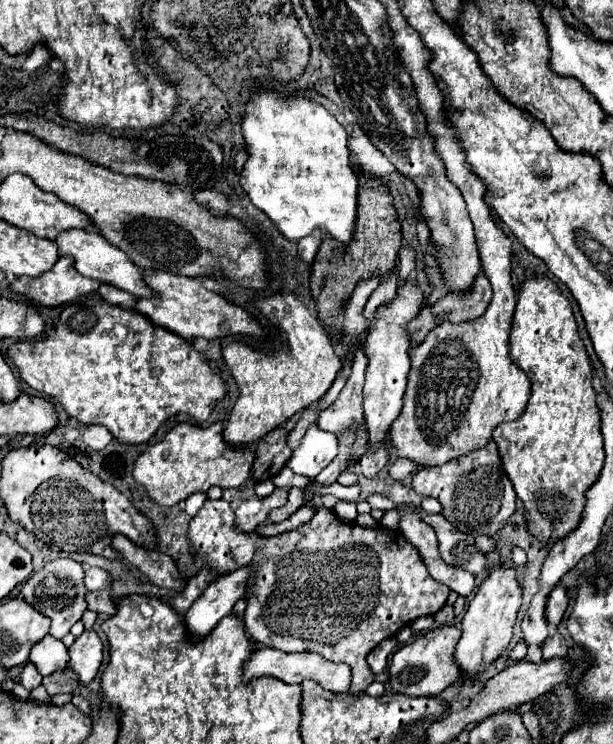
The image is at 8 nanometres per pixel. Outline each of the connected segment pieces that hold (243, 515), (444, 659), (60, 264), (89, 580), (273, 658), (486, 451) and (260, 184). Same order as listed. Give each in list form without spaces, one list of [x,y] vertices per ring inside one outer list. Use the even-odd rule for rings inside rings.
[[[275,489],[273,495],[263,499],[243,501],[235,511],[235,529],[239,533],[251,533],[257,525],[261,525],[267,519],[271,509],[285,505],[285,501],[287,501],[287,489]]]
[[[441,625],[437,629],[421,633],[415,641],[403,645],[393,653],[389,663],[389,685],[395,693],[411,695],[411,697],[435,697],[449,685],[453,685],[461,671],[453,663],[455,645],[459,641],[459,629],[455,625]]]
[[[59,257],[59,261],[41,277],[15,279],[9,287],[13,293],[29,301],[37,301],[41,307],[59,307],[71,303],[79,295],[95,293],[99,281],[79,275],[71,257]]]
[[[89,567],[85,571],[85,579],[83,579],[87,591],[103,591],[103,589],[111,589],[111,577],[107,571],[99,569],[99,567]]]
[[[259,647],[255,651],[255,655],[245,663],[243,677],[247,683],[249,679],[261,677],[261,675],[271,675],[271,677],[281,679],[285,683],[303,683],[305,679],[313,679],[327,691],[349,693],[349,689],[351,689],[351,667],[347,667],[345,663],[325,661],[319,653],[283,653],[283,651],[277,651],[271,647]]]
[[[493,441],[481,447],[479,451],[465,453],[461,457],[451,459],[449,463],[419,469],[411,485],[417,493],[435,497],[443,505],[445,519],[455,523],[461,531],[471,533],[473,537],[481,533],[493,537],[515,511],[517,495],[513,483],[509,481],[501,465],[497,445]]]
[[[255,93],[251,97],[251,101],[247,103],[247,109],[245,109],[245,115],[243,115],[243,137],[247,141],[247,153],[249,153],[249,159],[243,167],[243,173],[245,173],[245,179],[239,179],[241,181],[241,187],[245,189],[245,193],[249,195],[251,203],[261,209],[279,229],[279,233],[285,237],[285,239],[303,239],[307,237],[309,233],[313,233],[315,229],[321,229],[323,233],[331,235],[335,241],[347,245],[351,243],[353,235],[355,235],[355,221],[357,221],[357,191],[359,191],[359,177],[349,161],[349,149],[347,149],[347,131],[343,129],[343,125],[327,113],[327,109],[315,101],[309,101],[309,99],[295,99],[295,97],[289,97],[289,99],[281,99],[277,93]]]

